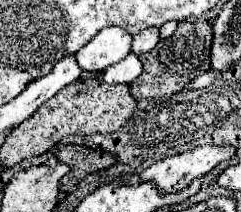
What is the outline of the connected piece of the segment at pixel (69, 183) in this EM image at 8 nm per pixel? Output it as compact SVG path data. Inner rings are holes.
M64 146L56 152L56 158L70 166L70 172L60 182L60 192L70 194L78 188L88 174L110 168L116 158L112 154L102 154L100 150L90 150L86 146Z

